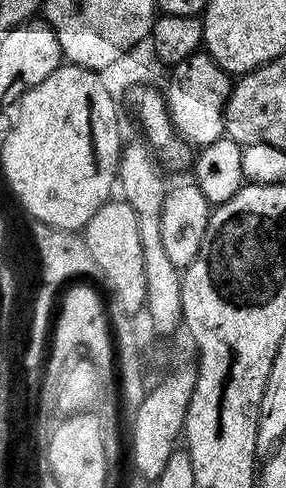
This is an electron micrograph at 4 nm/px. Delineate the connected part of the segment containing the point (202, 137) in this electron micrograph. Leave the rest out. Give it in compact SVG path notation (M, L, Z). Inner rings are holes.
M202 50L193 52L188 58L184 58L184 62L173 65L169 72L170 81L167 82L166 88L164 87L164 95L166 109L170 111L170 121L174 124L178 135L186 141L187 145L195 149L203 148L219 140L226 131L226 103L232 87L231 73L226 72Z

